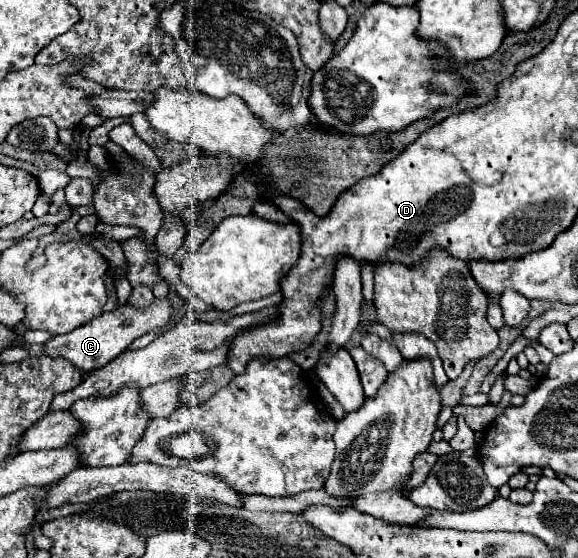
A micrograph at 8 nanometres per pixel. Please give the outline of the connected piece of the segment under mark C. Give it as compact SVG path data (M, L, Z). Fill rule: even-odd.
M167 298L163 300L155 300L149 308L145 310L137 310L133 306L117 306L111 312L103 312L101 316L93 318L91 322L75 328L69 334L61 334L61 336L53 336L43 344L43 354L45 356L63 356L65 360L69 360L75 368L79 368L83 374L103 368L107 362L111 362L113 358L117 358L119 354L123 354L131 342L159 326L165 326L169 322L171 316L171 304Z

